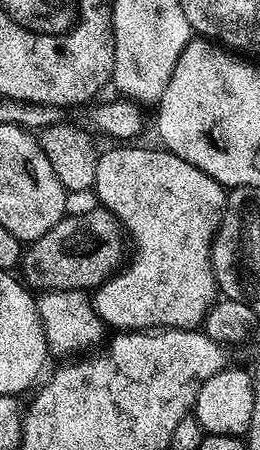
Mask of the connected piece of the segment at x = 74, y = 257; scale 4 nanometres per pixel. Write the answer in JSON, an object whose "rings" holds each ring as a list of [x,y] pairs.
{"rings":[[[98,205],[89,211],[66,214],[48,233],[27,244],[18,264],[18,271],[23,282],[36,293],[88,293],[101,287],[111,275],[121,270],[125,262],[124,243],[126,247],[126,235],[120,226],[120,220],[103,205]]]}

